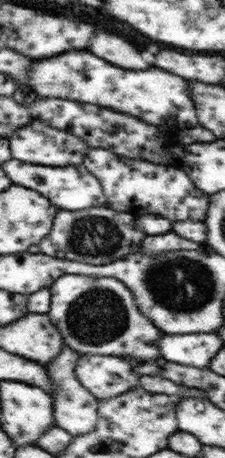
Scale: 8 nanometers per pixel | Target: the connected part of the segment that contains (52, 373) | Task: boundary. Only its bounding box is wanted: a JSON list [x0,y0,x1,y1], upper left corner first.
[45,345,99,436]

